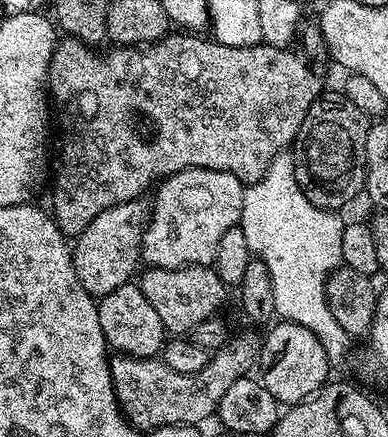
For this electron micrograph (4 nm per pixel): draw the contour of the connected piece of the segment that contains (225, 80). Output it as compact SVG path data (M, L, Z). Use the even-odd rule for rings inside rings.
M177 30L168 36L164 36L162 40L156 40L153 44L146 44L144 46L113 46L110 47L110 52L101 52L105 50L98 50L96 47L84 44L82 40L75 40L72 38L61 38L57 41L57 49L53 52L53 57L49 63L49 82L47 85L47 91L51 97L52 107L55 109L55 120L61 123L61 165L57 168L57 177L53 180L53 208L51 207L51 215L54 220L57 221L62 232L66 237L76 238L83 230L87 230L87 226L91 226L91 222L98 214L103 214L103 210L107 210L111 206L116 204L122 204L128 200L135 200L144 197L145 191L149 187L152 189L156 182L160 182L165 179L166 176L172 176L174 172L182 172L188 168L206 168L207 170L219 170L220 172L230 172L235 174L235 178L239 178L241 183L248 186L261 181L267 173L269 173L269 167L271 162L275 159L280 152L286 151L292 145L293 140L299 134L299 126L303 126L303 118L307 118L307 110L311 110L311 106L317 101L318 96L322 95L323 88L321 88L321 80L313 73L313 68L304 60L301 56L296 56L293 50L289 48L276 48L270 44L264 42L259 44L252 44L251 46L223 46L218 44L216 40L212 38L206 38L201 34L186 34L184 31ZM137 116L146 116L147 119L153 123L154 132L150 134L149 140L144 140L141 137L141 132L137 129Z

